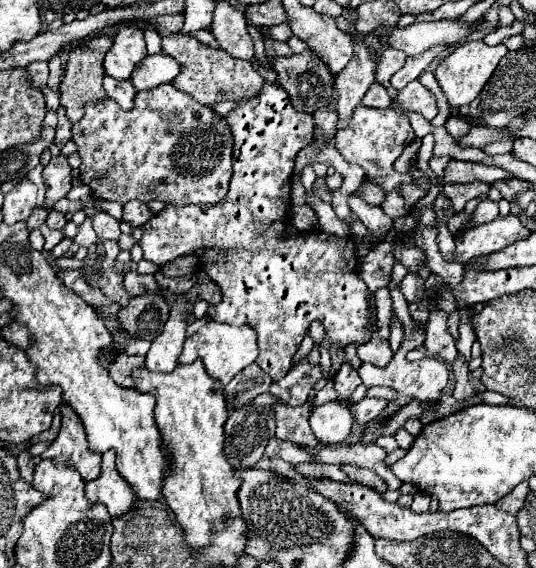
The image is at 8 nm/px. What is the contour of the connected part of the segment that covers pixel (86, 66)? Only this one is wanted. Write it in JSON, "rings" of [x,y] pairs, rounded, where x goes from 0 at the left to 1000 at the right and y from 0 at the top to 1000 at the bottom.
{"rings":[[[183,62],[183,65],[172,65],[157,79],[134,83],[131,93],[127,93],[127,107],[123,107],[123,118],[119,118],[119,136],[116,136],[116,146],[112,146],[112,160],[116,160],[112,185],[123,188],[123,202],[134,217],[153,210],[157,181],[183,178],[183,174],[198,171],[194,153],[190,153],[190,136],[194,136],[190,107],[194,107],[194,97],[205,86],[205,79],[209,79],[209,69],[201,69],[194,62]]]}

